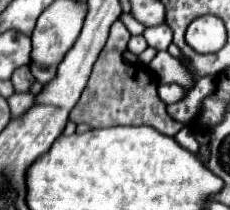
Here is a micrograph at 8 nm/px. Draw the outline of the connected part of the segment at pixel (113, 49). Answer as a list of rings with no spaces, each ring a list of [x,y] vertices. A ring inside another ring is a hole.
[[[115,21],[111,25],[107,45],[99,53],[99,59],[93,65],[89,83],[81,99],[73,107],[69,121],[73,121],[75,125],[87,123],[91,129],[105,129],[105,127],[115,127],[115,125],[149,125],[169,137],[175,137],[185,127],[185,123],[175,121],[167,113],[167,105],[157,95],[159,83],[155,75],[149,71],[149,67],[145,67],[143,63],[127,63],[123,59],[129,37],[131,33],[121,21]]]

